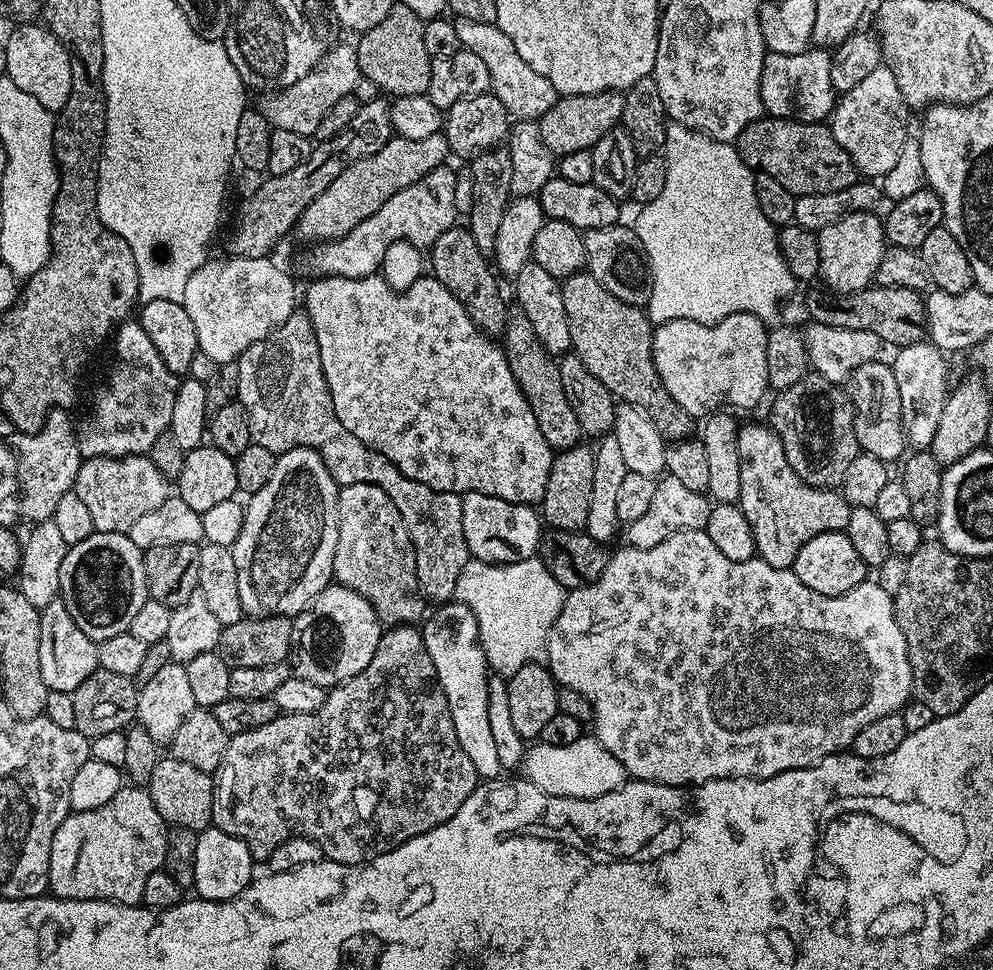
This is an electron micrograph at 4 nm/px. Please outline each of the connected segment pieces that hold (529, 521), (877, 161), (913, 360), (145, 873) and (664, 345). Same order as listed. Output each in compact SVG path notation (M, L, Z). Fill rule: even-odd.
M466 492L462 496L462 534L466 534L466 546L475 559L487 564L513 564L537 555L542 535L542 516L531 504L515 504L490 494Z
M883 66L870 70L870 75L862 78L854 90L843 93L837 99L836 106L830 117L830 127L834 138L838 138L838 146L850 154L857 173L864 178L883 178L888 171L898 162L898 154L902 154L902 146L910 139L908 132L908 103L902 98L902 90L898 90L898 81L888 68Z
M931 342L908 344L895 354L897 356L890 360L890 367L894 382L898 382L898 394L902 398L904 439L913 449L931 449L934 434L938 431L938 421L941 420L942 410L948 401L946 389L949 387L949 357Z
M121 786L106 806L69 812L54 834L48 892L58 900L112 900L139 905L146 878L164 867L168 830L151 794L140 786Z
M745 312L730 314L726 318L719 320L717 324L703 324L693 320L671 320L665 324L655 325L652 333L652 361L658 370L658 378L662 378L662 386L666 386L666 390L670 390L670 398L674 398L674 402L678 402L678 406L682 406L682 410L689 412L693 418L707 417L709 414L715 413L721 406L728 406L724 404L733 404L736 408L752 408L764 395L769 395L770 392L768 374L766 372L766 342L768 341L768 333L769 329L757 316L746 314Z

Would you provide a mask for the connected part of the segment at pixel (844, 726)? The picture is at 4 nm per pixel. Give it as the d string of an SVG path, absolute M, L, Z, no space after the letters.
M686 530L678 534L670 534L670 538L666 538L666 542L658 542L658 546L650 546L649 548L623 547L609 555L606 570L602 570L602 574L594 583L581 588L573 588L565 595L562 610L548 635L546 667L552 673L557 685L570 690L578 690L578 694L582 694L586 698L586 702L592 704L591 723L596 724L596 729L594 729L596 740L602 742L602 746L606 746L606 750L610 750L610 754L614 754L614 758L618 758L618 762L622 762L626 766L631 779L649 780L655 784L669 784L678 788L705 784L708 780L729 780L735 776L751 776L753 780L765 780L774 774L782 774L786 770L810 768L812 765L818 764L822 758L835 756L851 749L854 738L858 738L858 730L870 726L870 722L875 722L877 718L886 718L886 714L900 712L904 705L913 699L912 671L910 670L910 658L906 650L906 638L896 621L890 594L886 594L886 590L879 582L865 582L854 586L854 590L837 596L818 594L814 590L810 590L810 586L802 586L802 582L798 582L798 578L792 573L791 568L775 568L759 558L753 558L746 562L730 562L730 558L726 558L726 554L722 554L722 550L718 550L718 546L714 546L714 542L710 542L707 531Z

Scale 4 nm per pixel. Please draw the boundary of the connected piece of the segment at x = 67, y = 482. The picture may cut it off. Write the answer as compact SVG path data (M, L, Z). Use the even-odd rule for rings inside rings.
M63 408L52 409L44 425L36 431L36 440L24 444L24 486L18 490L18 512L23 519L25 516L31 522L50 520L58 498L76 487L82 457L76 440L78 428L68 415Z

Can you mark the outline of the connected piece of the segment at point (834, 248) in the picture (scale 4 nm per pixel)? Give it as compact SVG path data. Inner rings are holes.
M856 211L850 215L841 216L834 222L826 225L821 232L816 233L818 238L818 262L820 263L819 279L825 280L827 287L833 293L857 292L869 287L876 279L876 271L882 262L882 254L886 247L883 219L875 211Z

